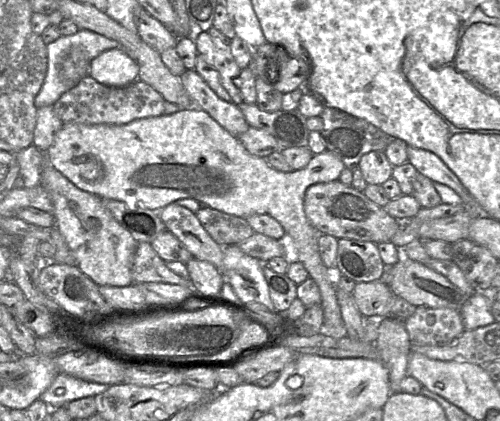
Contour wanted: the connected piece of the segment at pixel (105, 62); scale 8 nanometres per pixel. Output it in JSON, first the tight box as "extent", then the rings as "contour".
{"extent":[89,47,139,87],"contour":[[[122,47],[111,48],[91,59],[89,74],[101,84],[124,87],[138,79],[139,67]]]}

